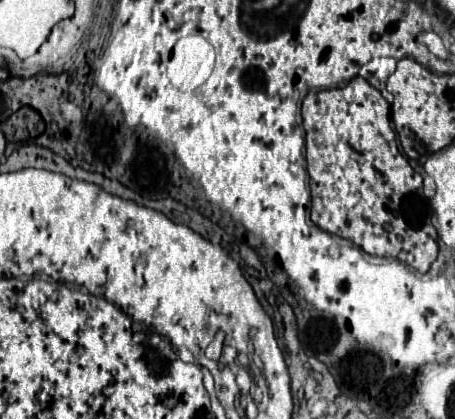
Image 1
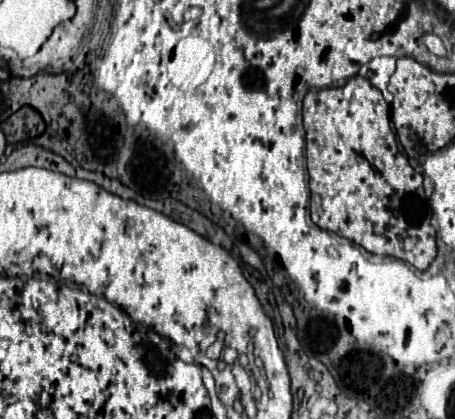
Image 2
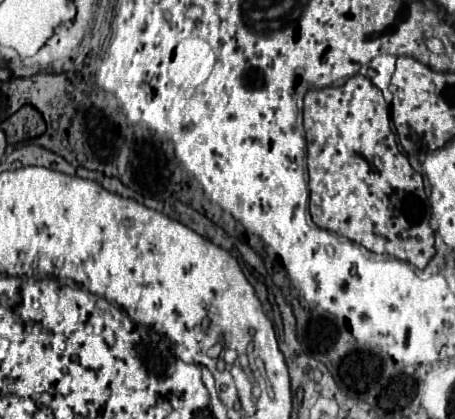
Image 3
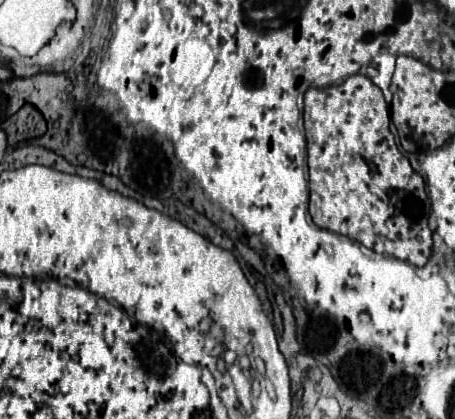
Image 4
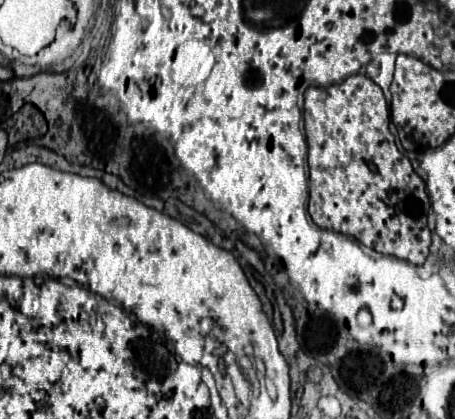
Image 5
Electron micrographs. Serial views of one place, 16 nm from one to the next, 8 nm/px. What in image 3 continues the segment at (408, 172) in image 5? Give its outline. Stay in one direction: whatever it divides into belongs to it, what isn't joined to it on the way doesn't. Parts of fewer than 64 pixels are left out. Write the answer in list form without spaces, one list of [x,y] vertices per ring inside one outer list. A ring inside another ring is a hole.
[[[352,76],[344,86],[310,90],[304,96],[304,130],[310,172],[310,214],[316,226],[350,238],[374,254],[394,256],[420,270],[434,258],[434,230],[430,228],[430,202],[424,194],[422,176],[400,154],[391,130],[390,106],[382,92],[364,76]]]

